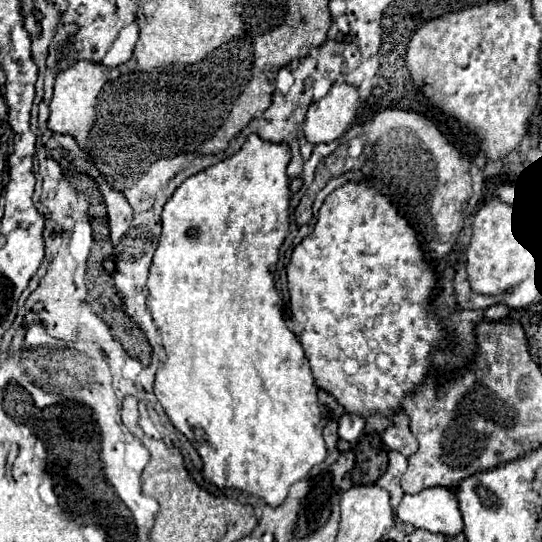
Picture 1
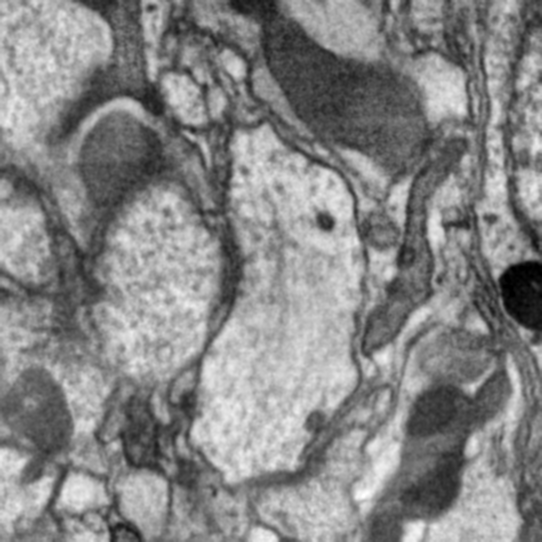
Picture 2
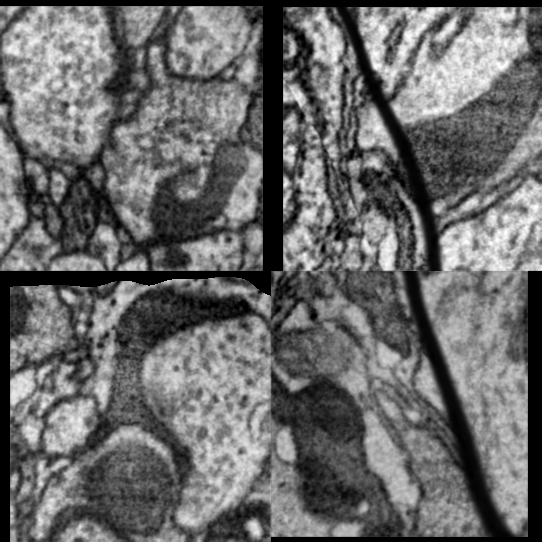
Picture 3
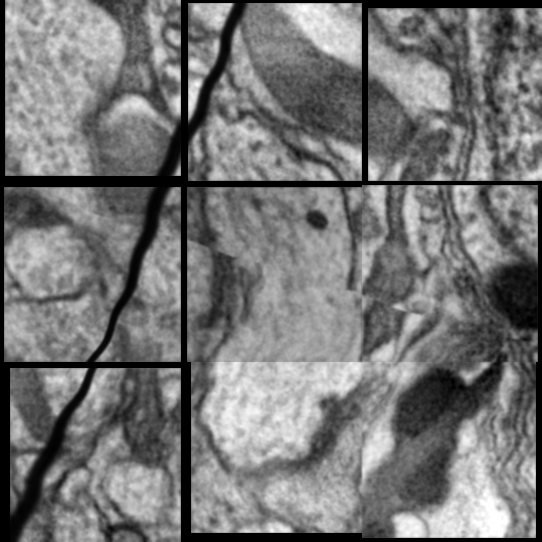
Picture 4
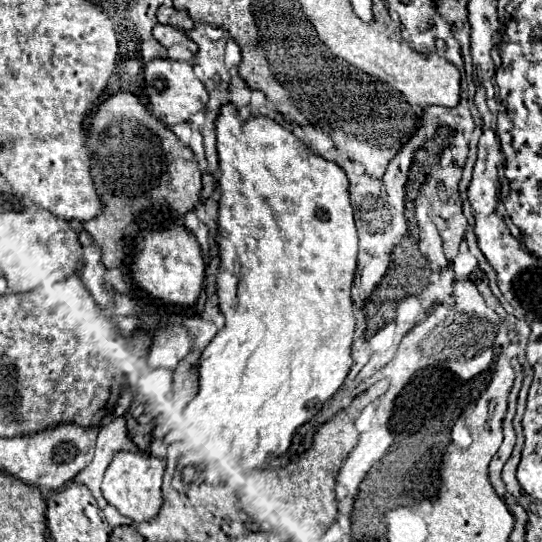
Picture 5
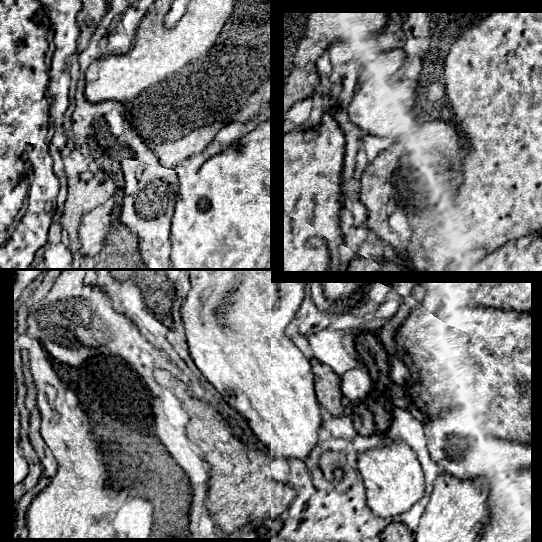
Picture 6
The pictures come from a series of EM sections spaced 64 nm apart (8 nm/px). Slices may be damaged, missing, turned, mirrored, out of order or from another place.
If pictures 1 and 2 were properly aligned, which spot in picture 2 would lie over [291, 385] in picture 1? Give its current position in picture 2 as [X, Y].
[223, 373]

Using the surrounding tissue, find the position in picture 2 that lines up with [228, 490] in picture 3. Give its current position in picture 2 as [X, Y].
[27, 159]

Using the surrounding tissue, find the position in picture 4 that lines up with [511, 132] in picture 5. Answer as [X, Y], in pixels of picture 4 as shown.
[504, 136]

